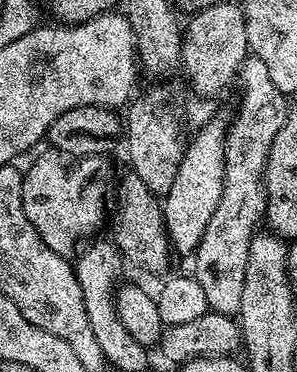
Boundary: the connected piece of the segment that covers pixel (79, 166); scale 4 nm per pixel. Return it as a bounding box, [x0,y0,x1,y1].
[21,153,115,256]

